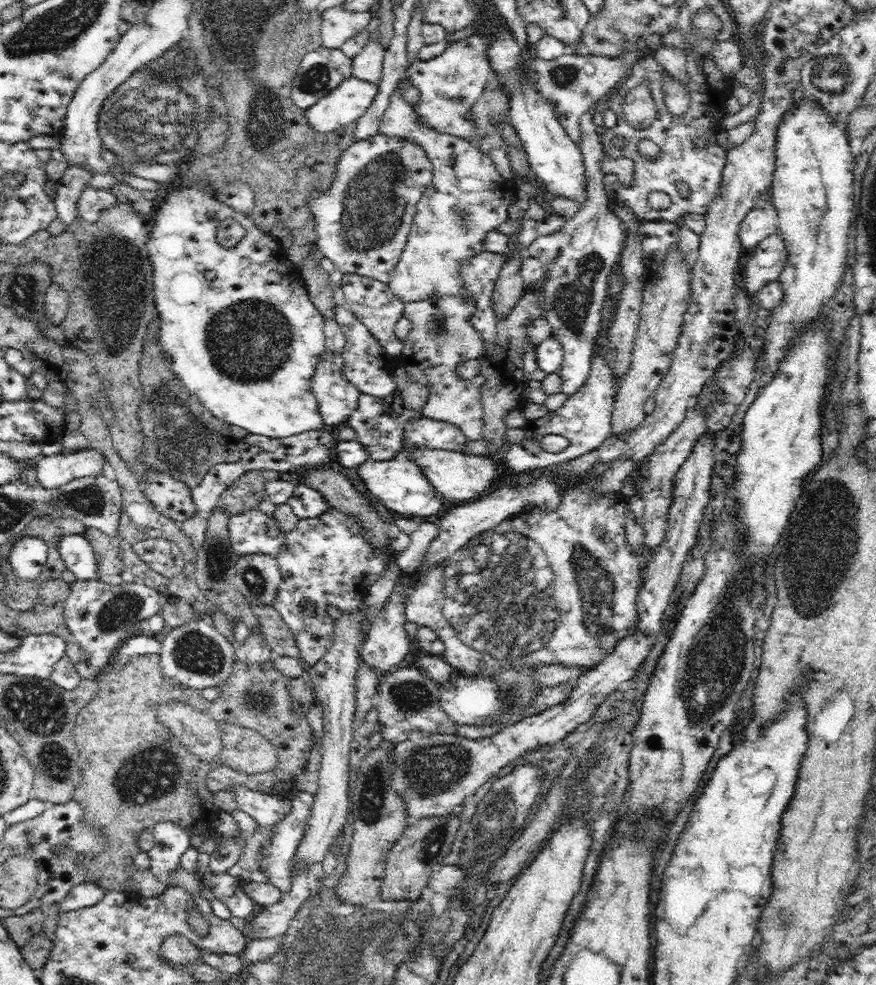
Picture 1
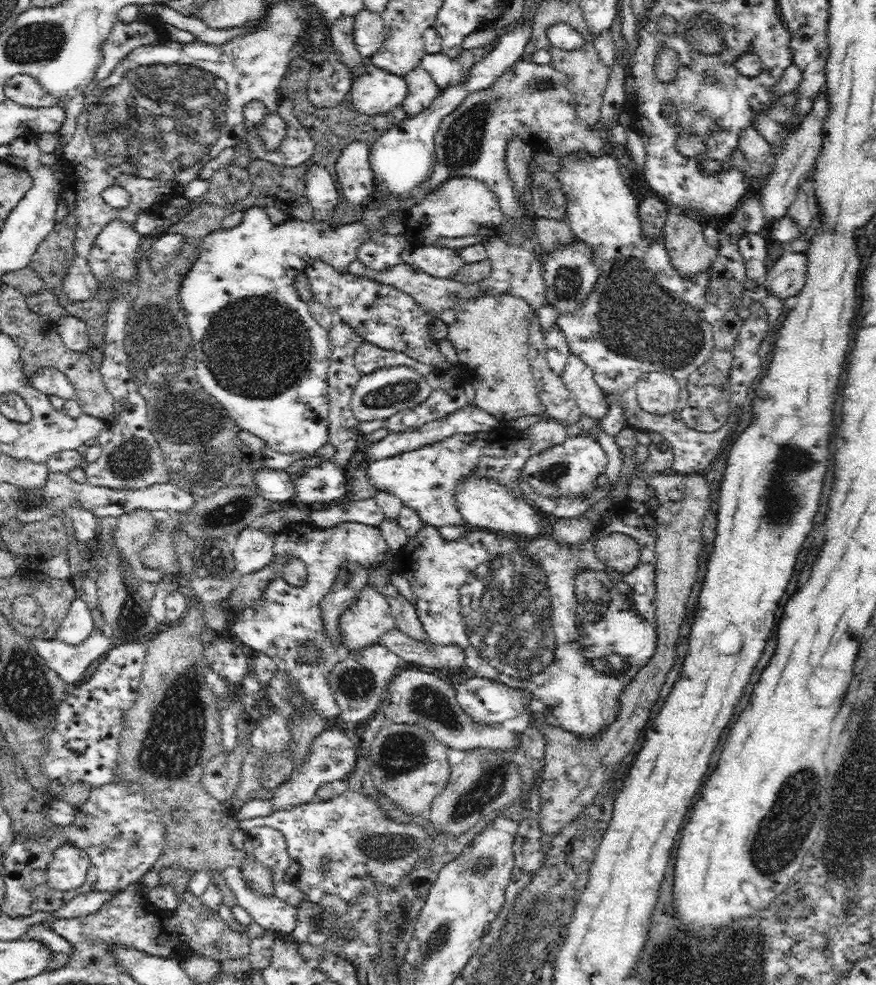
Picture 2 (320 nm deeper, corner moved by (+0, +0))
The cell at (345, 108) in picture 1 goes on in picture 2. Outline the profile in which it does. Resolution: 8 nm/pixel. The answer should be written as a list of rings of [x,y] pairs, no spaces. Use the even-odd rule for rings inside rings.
[[[368,61],[350,90],[352,109],[370,116],[390,112],[401,105],[407,95],[408,84],[404,78],[389,74]]]

